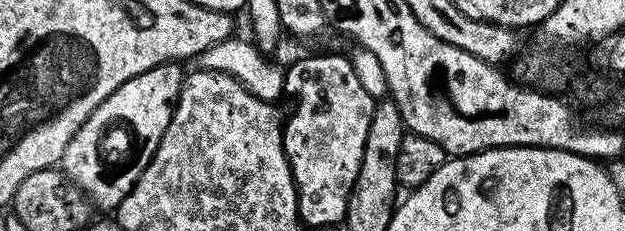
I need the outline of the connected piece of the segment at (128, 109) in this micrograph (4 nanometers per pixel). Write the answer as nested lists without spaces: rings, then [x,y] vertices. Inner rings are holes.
[[[164,62],[115,88],[91,116],[71,136],[67,148],[63,148],[59,166],[72,182],[82,190],[98,211],[116,211],[123,200],[135,188],[139,176],[143,176],[143,168],[151,164],[155,152],[159,148],[159,140],[163,140],[163,132],[167,132],[167,124],[171,124],[171,116],[175,116],[175,104],[179,100],[181,86],[185,82],[186,71],[178,63]],[[112,122],[126,122],[133,133],[133,147],[125,158],[125,163],[118,170],[112,170],[101,163],[101,137]]]

